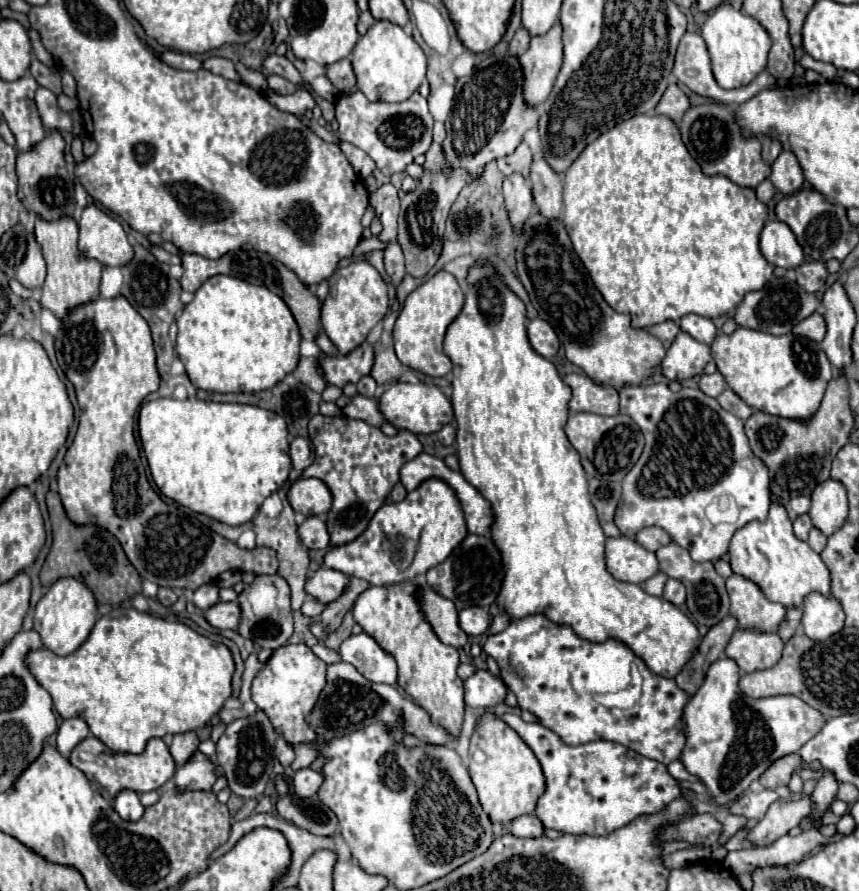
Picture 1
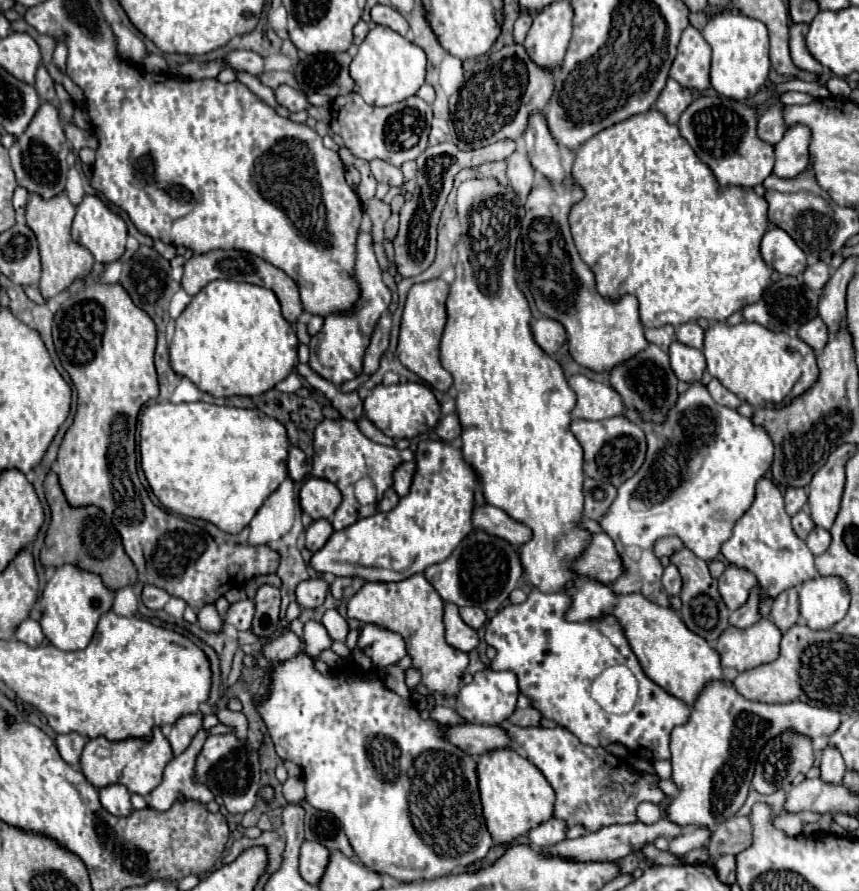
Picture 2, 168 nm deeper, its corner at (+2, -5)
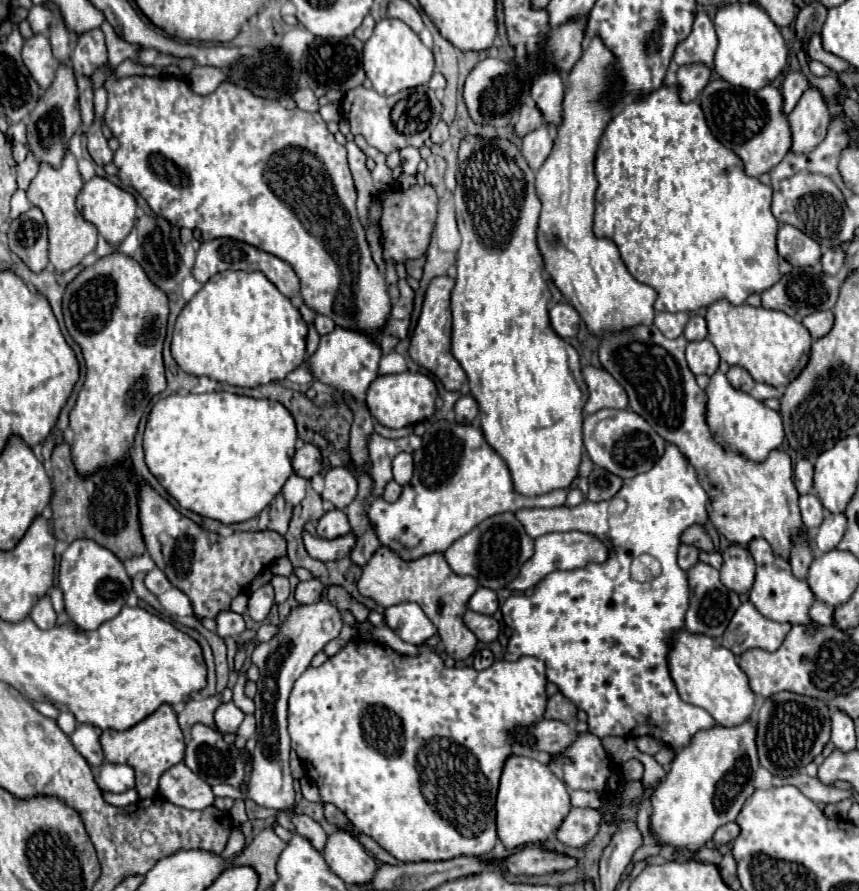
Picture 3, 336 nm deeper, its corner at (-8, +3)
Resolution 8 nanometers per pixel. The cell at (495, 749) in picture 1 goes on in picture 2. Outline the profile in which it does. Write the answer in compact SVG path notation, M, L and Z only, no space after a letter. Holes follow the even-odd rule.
M496 749L484 753L478 759L476 767L480 801L484 809L484 819L490 835L498 843L510 843L520 835L526 835L534 825L548 821L554 809L554 791L546 777L540 773L536 765L532 765L526 757L522 757L514 749Z

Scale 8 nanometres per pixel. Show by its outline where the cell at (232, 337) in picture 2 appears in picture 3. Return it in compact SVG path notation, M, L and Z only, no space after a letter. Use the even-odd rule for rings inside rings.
M222 271L210 277L178 315L172 337L172 357L178 367L190 375L206 375L214 381L238 387L258 387L282 381L304 363L306 333L308 327L298 309L260 271Z

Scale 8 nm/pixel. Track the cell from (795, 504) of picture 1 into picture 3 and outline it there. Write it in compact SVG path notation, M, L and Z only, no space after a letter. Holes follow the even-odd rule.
M800 459L794 467L794 485L800 495L806 495L812 491L812 477L814 477L814 467L808 459Z

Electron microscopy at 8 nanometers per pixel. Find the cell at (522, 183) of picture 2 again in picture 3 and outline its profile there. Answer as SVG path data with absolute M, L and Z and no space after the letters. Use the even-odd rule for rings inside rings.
M542 123L538 129L524 135L522 153L534 171L538 171L540 165L548 159L552 145L554 145L554 131L548 123Z

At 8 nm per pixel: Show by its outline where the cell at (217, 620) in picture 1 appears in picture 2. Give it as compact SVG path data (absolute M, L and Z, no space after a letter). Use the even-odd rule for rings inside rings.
M250 599L238 601L228 607L226 617L224 617L224 625L232 625L238 631L248 631L252 617L254 617L254 603Z

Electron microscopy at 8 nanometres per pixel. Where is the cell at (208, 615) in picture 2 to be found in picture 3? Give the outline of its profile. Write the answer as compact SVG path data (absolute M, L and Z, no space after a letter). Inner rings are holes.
M234 611L220 613L216 623L218 623L218 635L220 637L234 637L234 635L244 631L244 619L242 619L242 615L238 615Z

